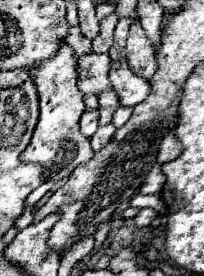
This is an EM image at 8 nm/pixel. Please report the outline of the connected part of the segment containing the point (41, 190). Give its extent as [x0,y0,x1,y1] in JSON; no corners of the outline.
[25,180,53,208]

